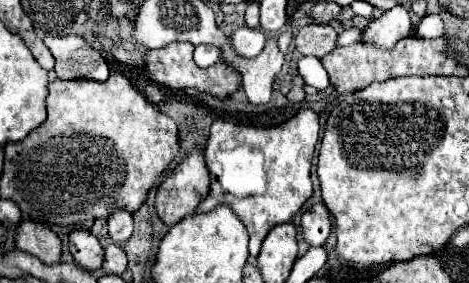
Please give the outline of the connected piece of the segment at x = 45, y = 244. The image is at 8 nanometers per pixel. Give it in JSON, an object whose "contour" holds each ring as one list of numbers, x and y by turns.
{"contour":[[22,220,16,234,16,248,40,258,44,264,58,264,62,256,60,238,44,224]]}

